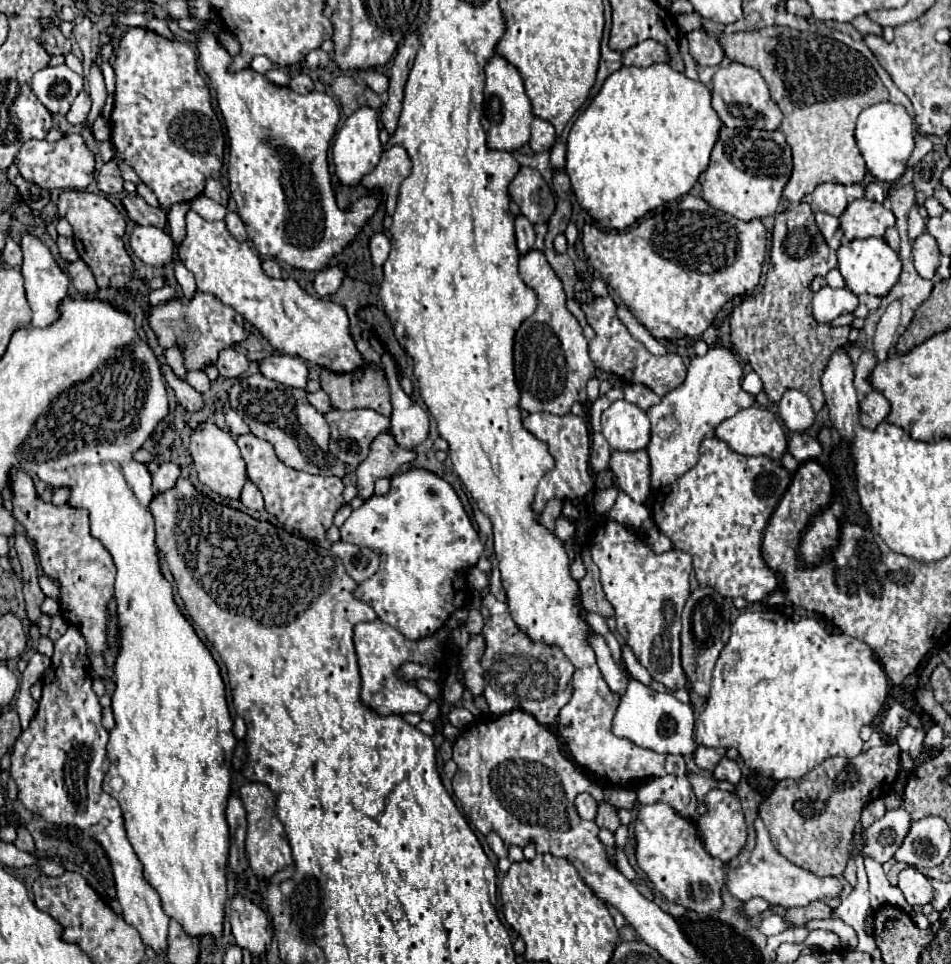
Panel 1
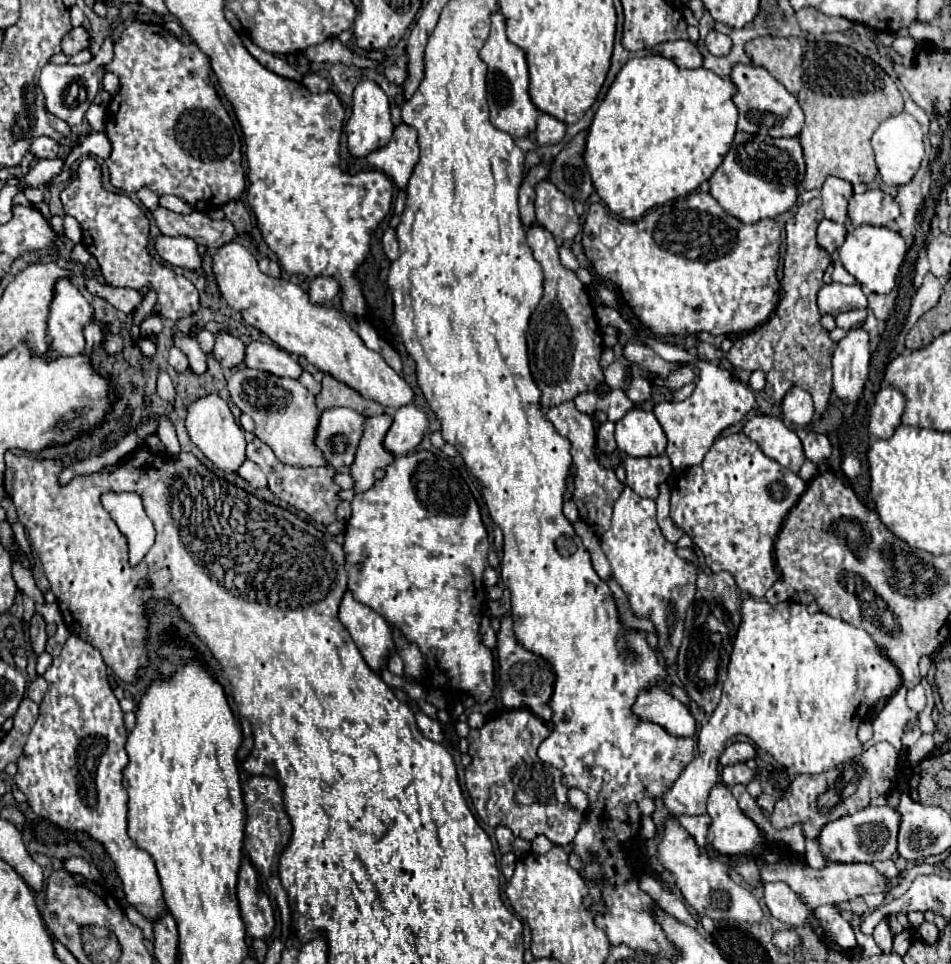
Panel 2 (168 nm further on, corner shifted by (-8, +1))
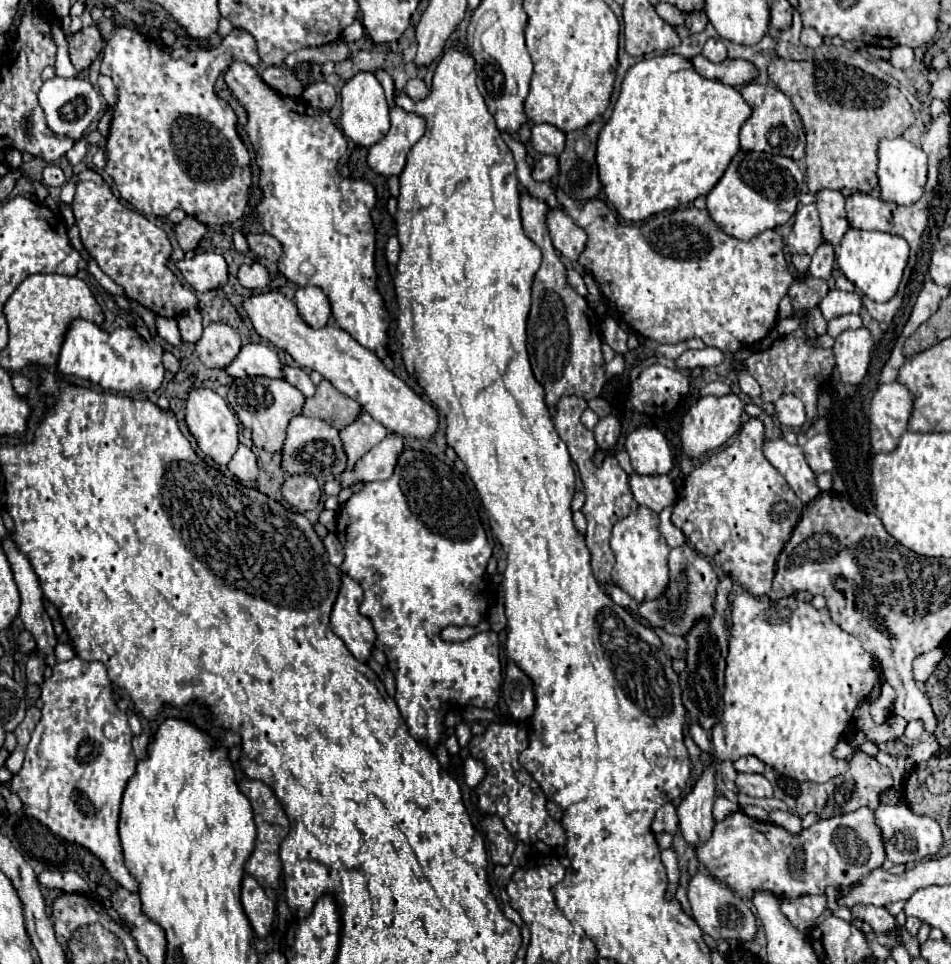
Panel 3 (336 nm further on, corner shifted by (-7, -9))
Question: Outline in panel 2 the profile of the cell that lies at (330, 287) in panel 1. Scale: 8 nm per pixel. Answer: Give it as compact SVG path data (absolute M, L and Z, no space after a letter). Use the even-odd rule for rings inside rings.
M319 276L311 282L309 286L309 296L311 296L311 302L315 304L325 304L325 302L331 302L337 294L339 294L341 286L335 278L331 276Z

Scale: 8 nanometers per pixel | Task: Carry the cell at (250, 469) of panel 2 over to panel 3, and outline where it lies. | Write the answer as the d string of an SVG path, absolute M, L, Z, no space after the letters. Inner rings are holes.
M240 444L238 450L236 450L236 454L232 456L232 460L228 462L228 470L238 480L242 480L242 482L248 482L248 484L254 482L258 478L258 466L256 466L254 452L248 446Z

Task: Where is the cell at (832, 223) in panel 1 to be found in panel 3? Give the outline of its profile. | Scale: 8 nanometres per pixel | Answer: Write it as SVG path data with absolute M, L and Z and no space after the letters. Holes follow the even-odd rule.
M822 242L816 250L816 254L812 256L812 264L808 268L808 272L816 278L828 280L832 276L832 268L834 268L834 248L826 242Z

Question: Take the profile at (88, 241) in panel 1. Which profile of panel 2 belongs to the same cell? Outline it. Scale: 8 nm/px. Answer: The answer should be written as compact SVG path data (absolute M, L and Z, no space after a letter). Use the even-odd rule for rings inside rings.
M95 164L93 170L89 170L87 166L79 166L77 178L61 192L61 202L65 212L69 212L81 224L81 244L89 250L89 254L97 258L101 274L105 276L107 284L123 288L141 288L145 284L151 284L151 288L157 292L157 314L171 320L187 318L199 310L197 288L187 278L175 274L169 266L163 266L153 256L149 256L147 216L127 194L107 192L101 186L99 164Z

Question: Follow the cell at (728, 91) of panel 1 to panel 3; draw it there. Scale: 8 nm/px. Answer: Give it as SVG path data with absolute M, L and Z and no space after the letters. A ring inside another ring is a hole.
M758 82L746 84L740 94L752 108L752 116L746 120L746 124L740 128L740 148L742 150L760 150L770 152L774 156L788 156L792 160L802 160L806 156L806 134L804 126L800 122L798 112L794 110L790 98L782 94L778 88L764 86Z

